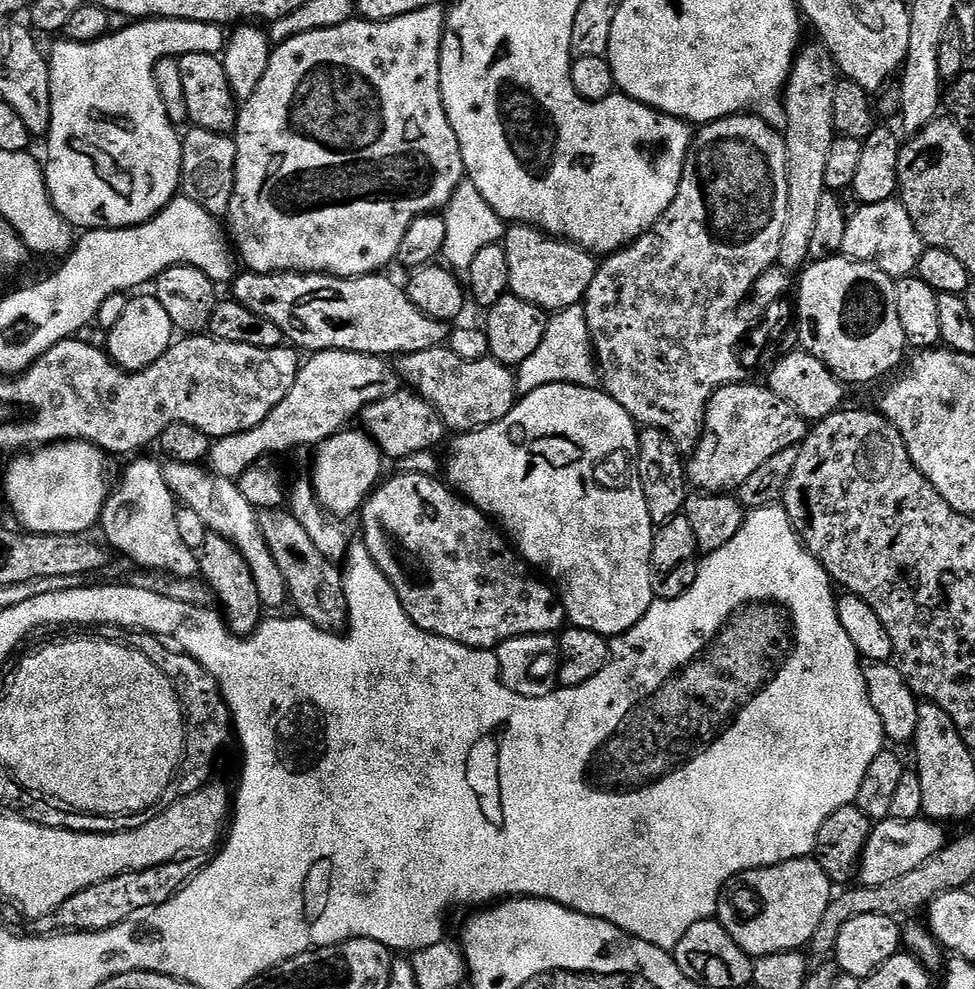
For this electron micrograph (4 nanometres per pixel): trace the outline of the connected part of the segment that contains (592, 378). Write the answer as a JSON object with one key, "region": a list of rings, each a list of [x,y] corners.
{"region":[[[577,306],[564,308],[549,319],[546,338],[542,346],[526,358],[515,369],[516,391],[523,394],[533,392],[547,384],[579,384],[582,388],[593,387],[598,380],[598,368],[594,363],[592,343],[588,339],[588,327],[585,324],[584,309]]]}

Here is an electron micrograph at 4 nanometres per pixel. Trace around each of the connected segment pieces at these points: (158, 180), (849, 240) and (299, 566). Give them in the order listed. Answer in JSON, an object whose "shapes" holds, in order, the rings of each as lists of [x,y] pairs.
{"shapes":[[[[153,18],[129,25],[85,44],[61,39],[48,56],[52,117],[46,137],[48,161],[45,159],[42,164],[44,181],[52,205],[76,230],[132,228],[144,224],[181,191],[182,136],[167,117],[155,86],[155,64],[164,57],[179,58],[186,52],[215,53],[226,44],[225,29],[218,24]]],[[[899,199],[874,202],[857,209],[848,217],[846,238],[842,241],[843,255],[850,260],[860,260],[863,264],[873,264],[893,278],[913,275],[926,245]]],[[[265,508],[259,513],[262,538],[266,538],[266,546],[270,546],[270,554],[274,554],[274,562],[278,562],[278,570],[282,570],[282,578],[286,578],[288,599],[291,607],[296,607],[303,619],[311,622],[315,628],[323,632],[339,633],[348,623],[348,603],[344,593],[344,577],[341,569],[333,561],[326,559],[310,542],[310,536],[292,513],[280,508]]]]}

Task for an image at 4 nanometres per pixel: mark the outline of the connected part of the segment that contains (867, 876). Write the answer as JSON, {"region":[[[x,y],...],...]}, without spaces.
{"region":[[[921,818],[919,820],[887,819],[873,823],[872,833],[864,847],[858,869],[859,883],[866,887],[883,886],[894,878],[915,870],[928,858],[942,851],[948,844],[950,836],[944,833],[945,825],[935,820]]]}

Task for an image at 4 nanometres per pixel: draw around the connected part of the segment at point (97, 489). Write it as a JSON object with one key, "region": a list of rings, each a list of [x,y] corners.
{"region":[[[62,440],[55,444],[46,444],[42,448],[35,450],[25,450],[19,454],[13,455],[11,459],[7,461],[8,469],[4,472],[4,496],[8,499],[8,504],[12,507],[12,512],[16,515],[16,520],[23,531],[29,532],[41,532],[42,534],[88,534],[91,533],[91,528],[94,529],[99,525],[100,515],[104,509],[104,503],[108,501],[108,493],[110,491],[110,485],[114,480],[114,472],[112,476],[112,468],[108,465],[110,460],[109,453],[103,452],[98,446],[88,444],[85,440]]]}

